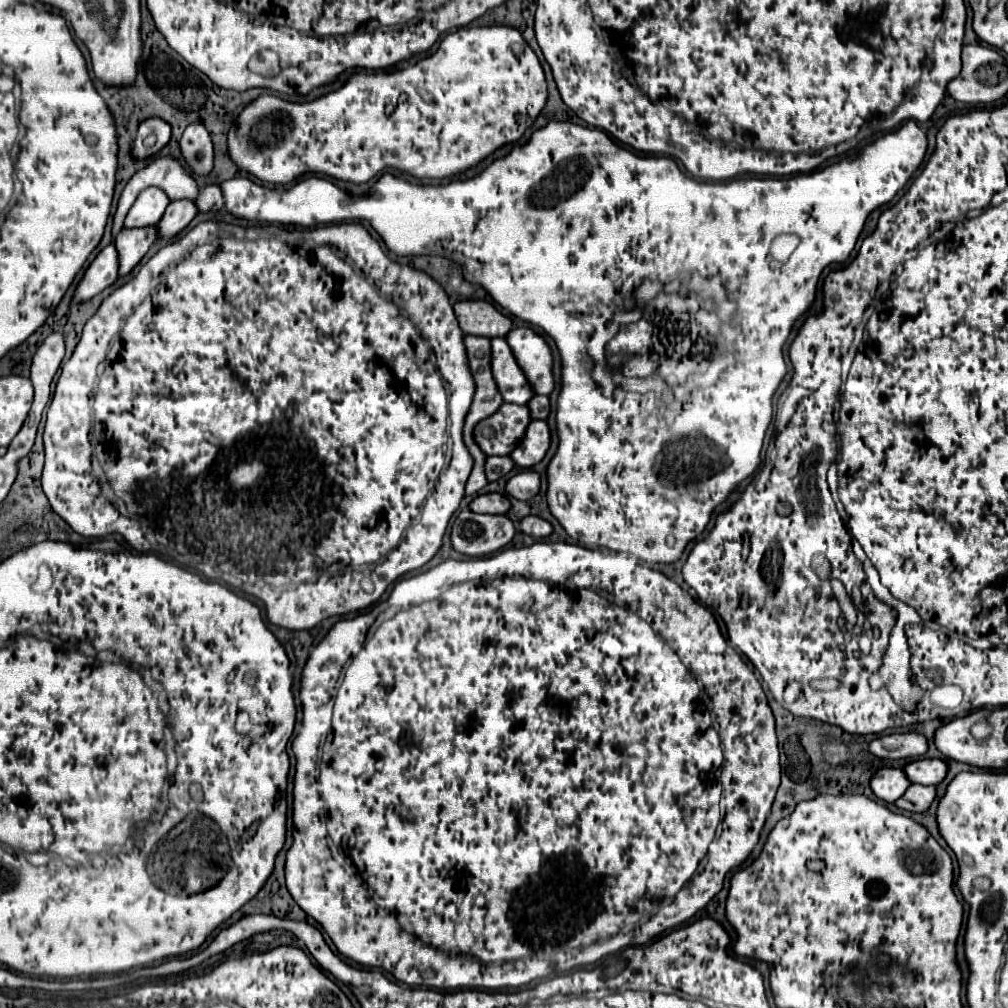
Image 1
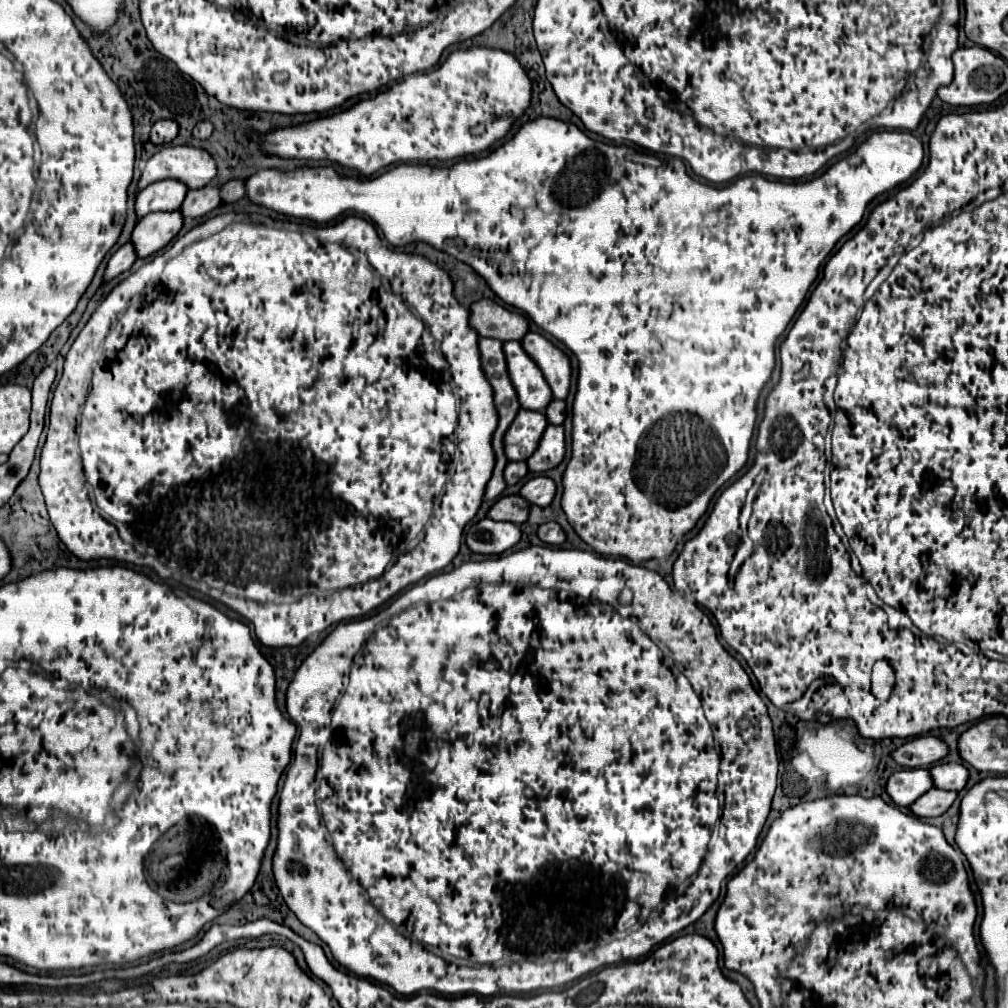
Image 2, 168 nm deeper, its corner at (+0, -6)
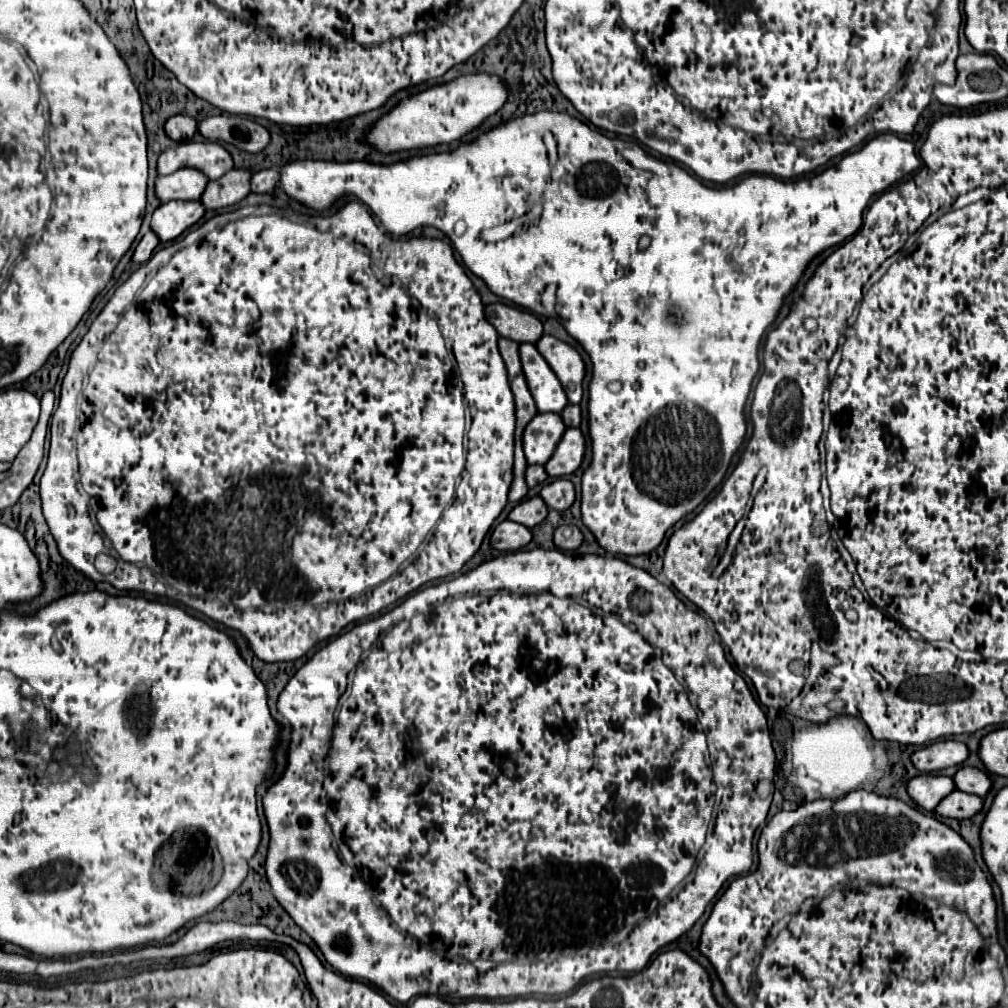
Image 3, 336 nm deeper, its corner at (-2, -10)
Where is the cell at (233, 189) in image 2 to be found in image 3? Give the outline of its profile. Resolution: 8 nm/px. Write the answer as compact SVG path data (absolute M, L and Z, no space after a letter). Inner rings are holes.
M277 169L259 171L251 179L251 191L253 193L269 193L279 185L279 179L281 179L281 175L279 175Z

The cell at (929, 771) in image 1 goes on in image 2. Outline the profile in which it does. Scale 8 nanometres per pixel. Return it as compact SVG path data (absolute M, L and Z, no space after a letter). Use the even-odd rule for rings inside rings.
M943 763L943 765L933 765L929 769L933 787L947 791L961 791L963 785L967 783L967 775L969 775L967 769L959 763Z

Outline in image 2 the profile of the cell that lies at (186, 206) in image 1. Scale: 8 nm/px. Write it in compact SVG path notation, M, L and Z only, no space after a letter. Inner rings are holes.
M207 185L199 191L189 191L183 205L179 207L179 211L181 211L183 219L187 219L187 217L197 219L197 217L203 217L203 215L211 213L219 203L221 203L219 187Z

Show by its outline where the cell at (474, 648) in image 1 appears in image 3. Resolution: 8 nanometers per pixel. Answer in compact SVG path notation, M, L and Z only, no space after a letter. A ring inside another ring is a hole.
M531 549L531 551L501 553L499 557L481 563L479 567L471 569L469 573L459 575L457 579L451 579L449 583L443 581L439 585L425 587L425 589L413 593L411 597L407 597L401 605L397 605L389 613L375 617L375 619L369 619L365 623L359 623L351 631L337 635L333 641L329 641L325 647L321 647L311 657L311 661L307 661L291 677L291 681L287 683L283 693L279 695L277 711L291 725L291 735L289 735L287 765L285 765L279 781L271 781L265 795L263 795L263 811L265 811L265 819L267 819L267 827L269 827L269 849L267 849L265 869L267 869L267 877L271 877L269 885L271 885L273 897L291 915L291 919L317 943L323 957L327 959L327 963L333 969L337 969L339 973L343 973L347 977L353 977L353 979L363 977L363 979L375 983L377 987L381 987L389 997L393 997L399 1003L407 1003L415 995L437 995L437 997L447 997L447 999L564 996L574 991L585 978L596 974L610 974L614 971L616 971L616 974L626 974L641 971L647 965L647 961L653 953L657 953L661 947L673 943L677 937L681 937L683 933L687 933L695 925L695 921L703 915L703 911L715 899L715 895L719 893L719 889L723 887L723 883L727 879L739 877L739 875L743 875L751 869L753 835L755 835L755 829L765 821L767 809L771 805L769 795L761 797L761 793L773 793L773 775L775 775L775 753L773 753L773 747L771 747L767 719L765 719L765 713L761 711L761 707L755 703L755 699L753 699L747 683L743 681L743 677L737 675L735 669L731 667L731 663L725 659L721 641L717 639L717 635L713 635L705 617L701 613L693 611L693 609L687 609L687 605L681 599L677 599L677 595L667 585L659 583L647 571L633 567L633 565L629 565L623 559L617 559L617 557L571 555L571 553L565 553L560 549ZM637 603L639 603L639 607L649 607L649 611L639 613L635 609ZM629 625L635 625L637 631L633 631ZM661 659L663 659L663 663L661 663ZM351 671L355 671L351 693L343 701L343 713L339 709L339 715L335 717L335 709L337 709L341 697L347 693ZM685 691L689 691L689 699L687 699ZM691 703L693 703L693 707L691 707ZM695 707L697 707L697 711L695 711ZM697 717L699 717L701 723L697 723ZM701 725L703 725L703 731L701 731ZM707 743L709 743L709 747L707 747ZM709 753L711 753L711 767L709 767ZM713 781L717 785L717 791L715 791L717 807L713 807L715 805ZM711 821L713 821L713 827L709 827ZM707 829L709 829L709 835L707 835ZM701 843L705 847L703 857L699 855ZM477 959L487 959L487 961L493 961L497 965L479 973L477 967L469 967L469 961L473 963Z

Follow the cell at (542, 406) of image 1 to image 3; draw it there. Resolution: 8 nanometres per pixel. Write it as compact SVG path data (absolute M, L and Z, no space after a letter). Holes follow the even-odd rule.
M567 405L561 413L567 427L579 427L581 425L581 407L579 405Z

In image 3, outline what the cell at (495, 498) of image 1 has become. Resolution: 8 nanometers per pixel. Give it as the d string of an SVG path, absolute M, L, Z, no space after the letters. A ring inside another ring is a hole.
M531 497L531 499L525 499L521 501L511 513L509 513L509 519L515 521L515 523L521 523L529 529L533 529L535 525L539 525L545 517L547 517L549 509L545 505L545 501L541 497Z

